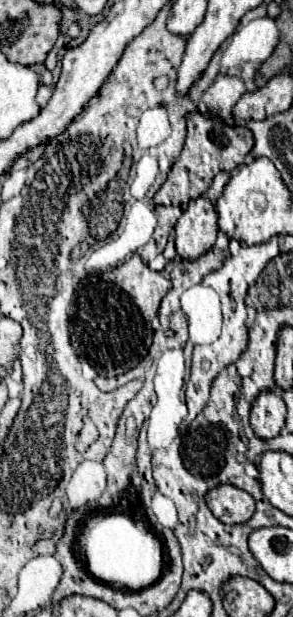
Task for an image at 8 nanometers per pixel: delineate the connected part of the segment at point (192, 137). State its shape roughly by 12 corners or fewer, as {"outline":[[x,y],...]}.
{"outline":[[187,115],[187,141],[155,195],[185,207],[237,169],[253,133]]}

